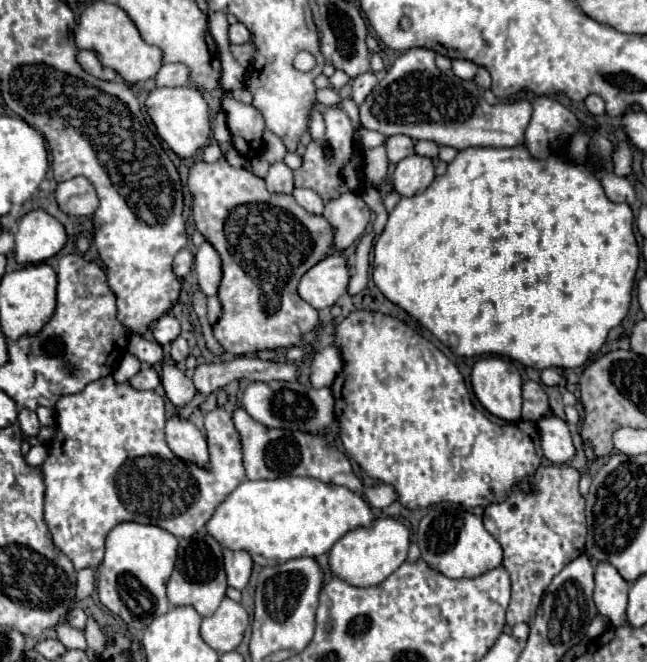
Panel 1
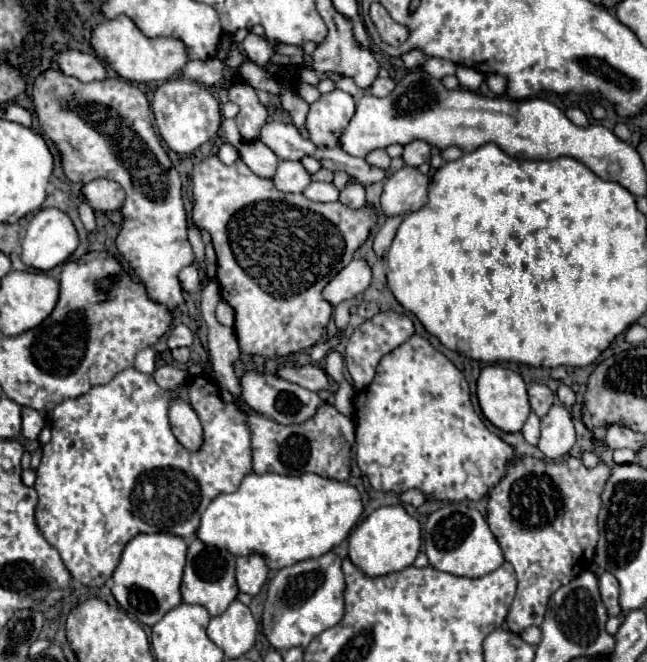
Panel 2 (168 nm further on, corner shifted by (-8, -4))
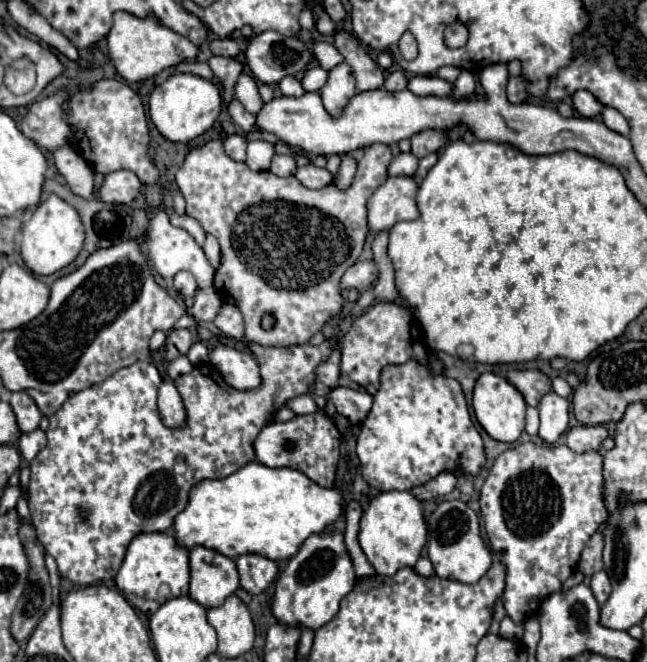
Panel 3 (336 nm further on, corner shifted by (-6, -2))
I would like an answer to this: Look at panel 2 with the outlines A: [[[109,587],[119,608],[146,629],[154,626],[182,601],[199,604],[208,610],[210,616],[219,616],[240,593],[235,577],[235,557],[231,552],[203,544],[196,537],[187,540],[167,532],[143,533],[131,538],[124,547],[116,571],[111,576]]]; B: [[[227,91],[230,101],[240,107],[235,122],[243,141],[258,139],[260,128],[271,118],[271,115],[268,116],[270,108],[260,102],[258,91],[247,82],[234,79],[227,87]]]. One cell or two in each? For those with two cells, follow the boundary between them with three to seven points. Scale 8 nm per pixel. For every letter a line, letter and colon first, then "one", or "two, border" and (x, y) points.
A: two, border (188, 540), (180, 585), (180, 595), (183, 600)
B: one

